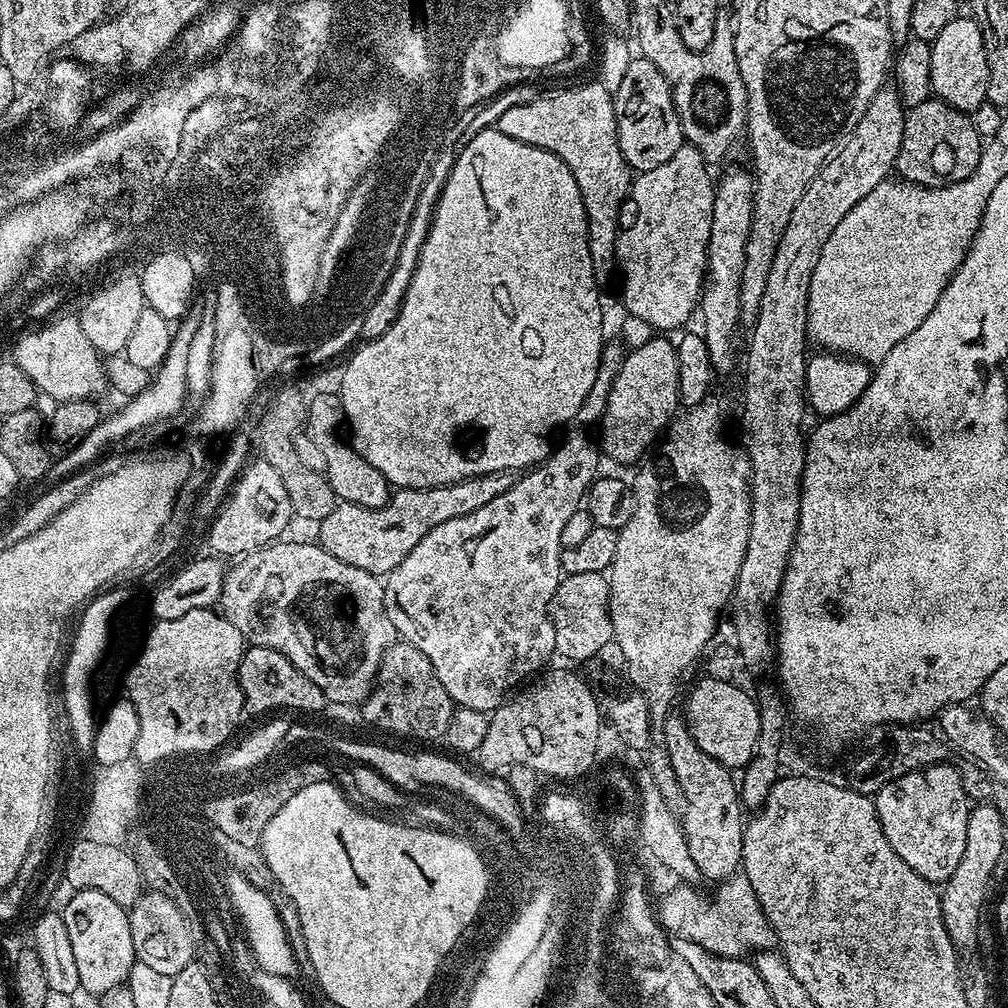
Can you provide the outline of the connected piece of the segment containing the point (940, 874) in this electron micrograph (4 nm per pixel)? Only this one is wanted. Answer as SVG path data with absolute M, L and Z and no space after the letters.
M952 762L931 764L928 768L919 768L910 774L902 774L902 778L894 778L882 790L874 794L878 822L882 822L882 832L890 842L890 848L914 874L922 874L931 884L940 886L954 874L958 861L966 850L966 822L970 811L969 793L964 787L964 779L960 777L960 768Z

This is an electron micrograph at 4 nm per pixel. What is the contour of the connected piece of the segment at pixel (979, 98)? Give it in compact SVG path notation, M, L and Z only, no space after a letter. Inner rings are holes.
M957 14L931 42L930 50L930 82L937 100L944 100L959 112L976 114L980 107L985 107L988 95L986 86L990 82L990 69L986 66L986 46L982 42L982 30L978 22L968 14Z

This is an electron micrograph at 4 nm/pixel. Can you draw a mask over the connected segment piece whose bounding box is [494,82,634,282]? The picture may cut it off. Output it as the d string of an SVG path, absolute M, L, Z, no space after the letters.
M601 82L580 84L577 88L560 88L557 92L550 93L549 96L540 94L535 100L504 111L502 118L498 118L494 127L506 138L514 138L530 146L538 146L562 158L562 162L566 162L570 174L574 174L574 182L578 182L578 190L582 194L582 202L588 215L588 245L592 269L597 281L604 282L604 279L617 267L616 238L622 231L620 207L629 199L634 179L634 173L629 168L626 158L622 158L622 150L618 146L618 126L613 93L608 92Z

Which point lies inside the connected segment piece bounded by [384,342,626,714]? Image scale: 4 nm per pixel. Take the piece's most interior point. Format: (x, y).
(475, 595)

